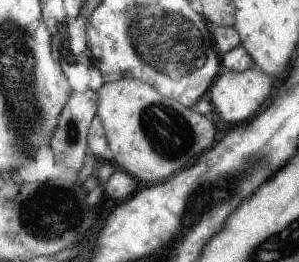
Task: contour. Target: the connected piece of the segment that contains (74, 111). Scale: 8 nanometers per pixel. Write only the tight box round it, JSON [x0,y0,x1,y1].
[50,89,97,172]

